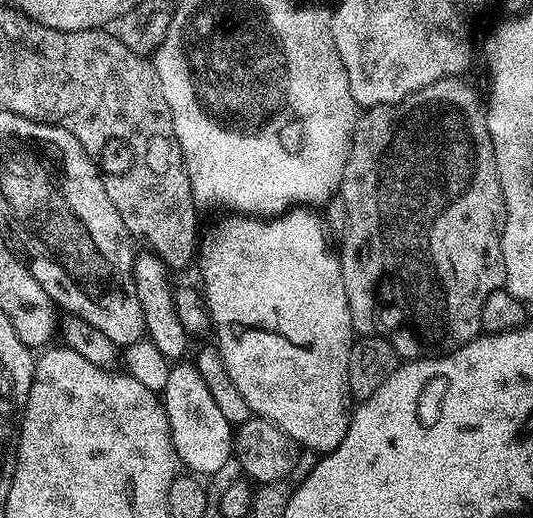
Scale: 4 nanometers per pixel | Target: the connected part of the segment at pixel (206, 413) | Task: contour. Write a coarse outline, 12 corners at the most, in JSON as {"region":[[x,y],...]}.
{"region":[[194,363],[161,393],[178,463],[214,477],[233,460],[225,422]]}

